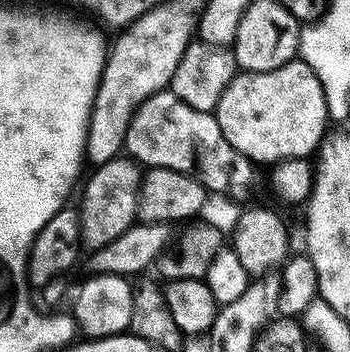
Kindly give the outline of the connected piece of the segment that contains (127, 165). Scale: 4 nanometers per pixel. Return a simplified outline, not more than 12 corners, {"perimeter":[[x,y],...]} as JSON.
{"perimeter":[[117,155],[80,204],[82,245],[104,248],[135,224],[144,176]]}

